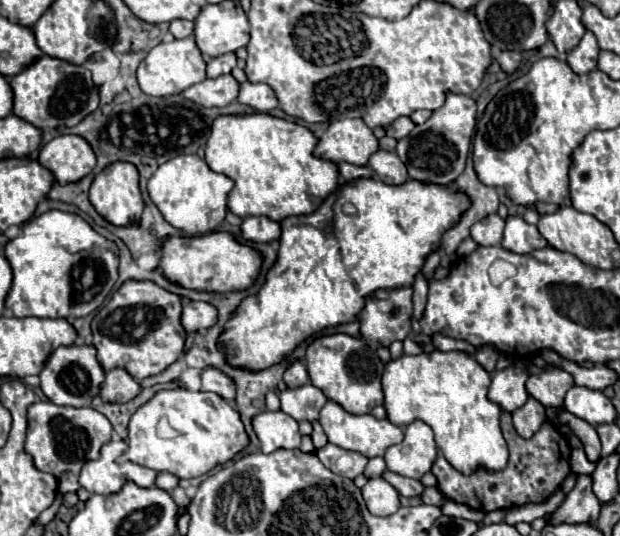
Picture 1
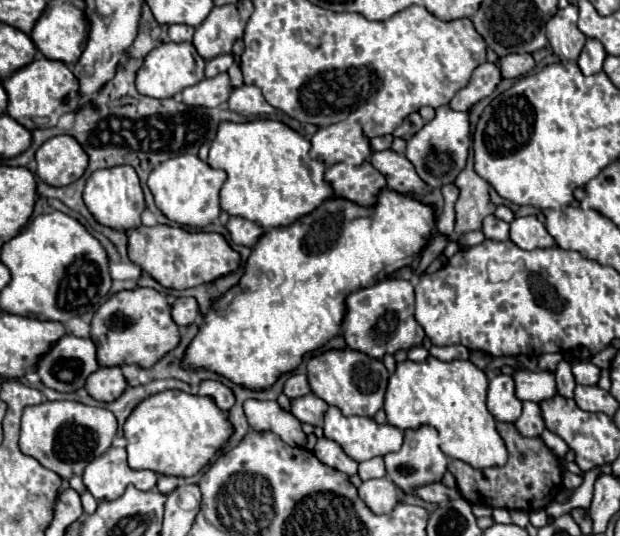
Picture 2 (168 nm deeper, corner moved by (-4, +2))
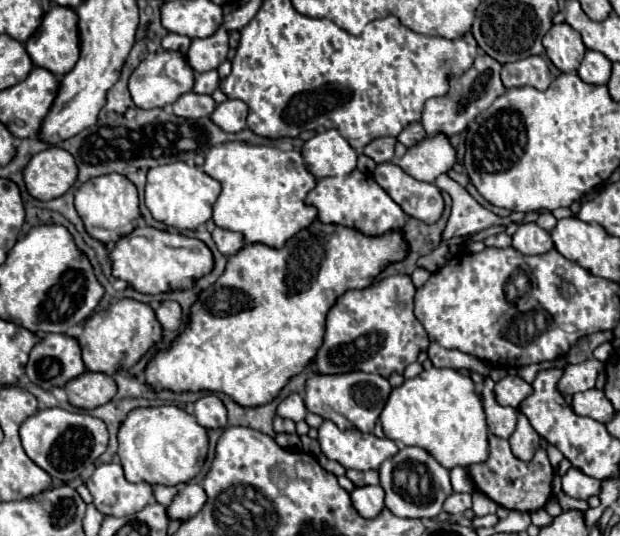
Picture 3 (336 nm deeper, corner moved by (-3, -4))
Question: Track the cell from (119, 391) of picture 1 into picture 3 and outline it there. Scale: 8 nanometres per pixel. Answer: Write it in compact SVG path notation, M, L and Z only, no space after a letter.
M83 373L65 385L69 401L81 409L95 409L117 395L117 383L105 373Z

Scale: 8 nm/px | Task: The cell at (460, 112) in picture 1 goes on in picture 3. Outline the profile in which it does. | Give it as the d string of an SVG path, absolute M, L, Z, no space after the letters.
M437 133L433 137L425 137L415 147L409 147L405 157L399 161L399 167L419 181L435 183L439 175L453 169L455 161L457 151L449 137L445 133Z

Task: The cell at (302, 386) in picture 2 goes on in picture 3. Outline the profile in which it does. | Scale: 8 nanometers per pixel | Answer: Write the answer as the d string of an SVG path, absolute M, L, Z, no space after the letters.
M291 393L287 399L283 399L281 405L277 407L277 415L287 417L287 419L293 419L295 423L297 421L303 421L305 415L307 415L307 407L305 407L301 395L299 393Z

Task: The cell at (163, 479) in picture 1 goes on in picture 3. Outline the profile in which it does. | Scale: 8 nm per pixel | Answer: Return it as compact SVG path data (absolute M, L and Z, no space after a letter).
M155 485L153 487L153 495L161 505L169 505L173 501L175 493L177 493L177 487L167 487L167 485Z

